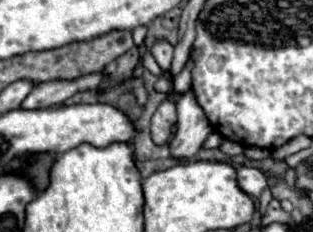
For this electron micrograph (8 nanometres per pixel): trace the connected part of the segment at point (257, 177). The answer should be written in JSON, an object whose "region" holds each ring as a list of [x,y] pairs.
{"region":[[[247,166],[237,168],[237,172],[239,172],[239,178],[237,180],[239,180],[241,190],[247,192],[249,196],[253,196],[253,198],[259,198],[261,190],[267,186],[267,176],[261,170],[247,168]]]}

